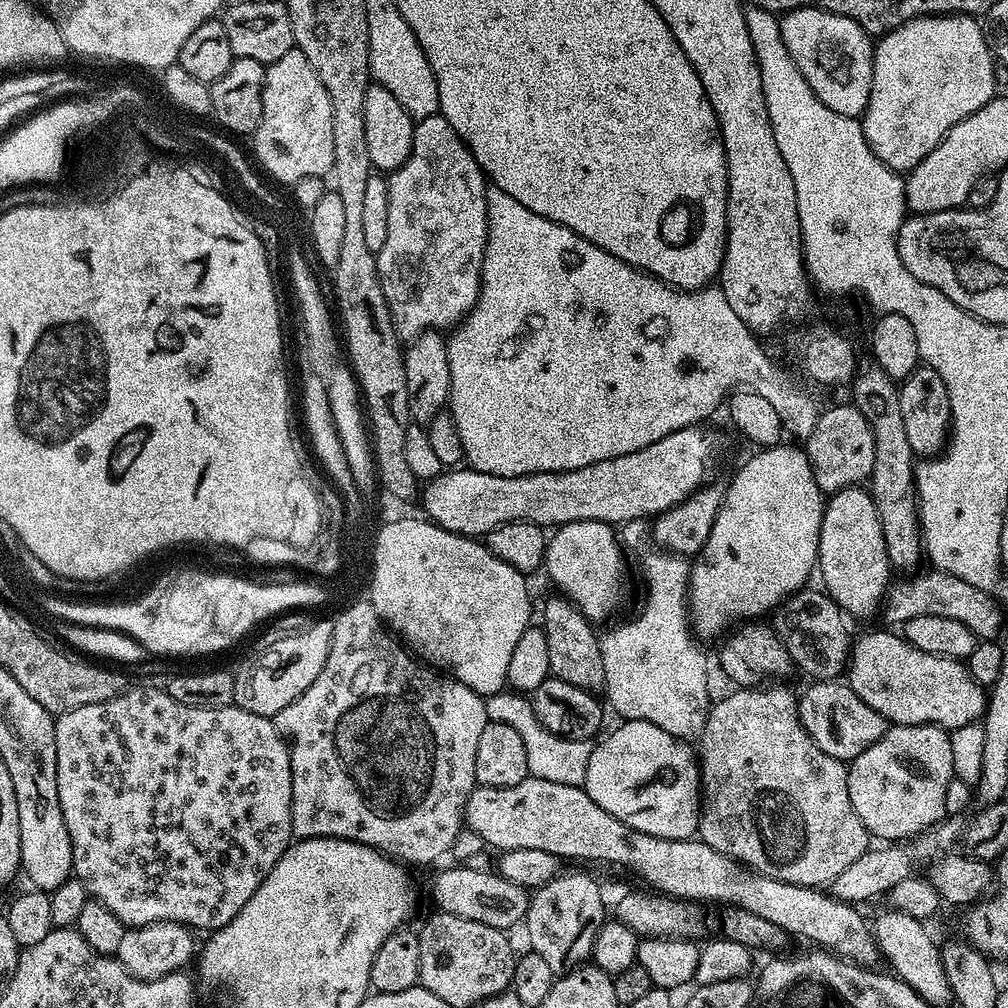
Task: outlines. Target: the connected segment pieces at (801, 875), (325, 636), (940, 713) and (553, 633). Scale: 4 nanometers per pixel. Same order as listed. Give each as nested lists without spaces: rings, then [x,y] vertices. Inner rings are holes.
[[[776,682],[773,684],[776,684],[773,688],[764,688],[768,686],[737,687],[732,690],[736,692],[722,697],[717,704],[715,701],[709,707],[704,729],[700,731],[698,737],[698,763],[700,765],[700,826],[698,836],[699,839],[706,842],[706,846],[732,857],[733,860],[747,866],[759,875],[797,884],[803,888],[828,886],[831,885],[834,878],[838,878],[838,874],[842,874],[842,870],[846,870],[846,866],[851,866],[857,858],[862,858],[862,854],[868,851],[870,834],[862,826],[862,822],[850,802],[848,769],[845,761],[836,760],[830,754],[818,750],[818,746],[810,738],[810,734],[804,729],[800,721],[797,693],[795,691],[792,693],[790,689],[783,688],[780,685],[783,683]],[[824,780],[836,780],[832,784],[833,790],[836,791],[836,797],[833,800],[831,794],[827,792],[828,784]]]
[[[320,620],[317,624],[309,623],[307,628],[298,634],[290,634],[276,642],[261,647],[257,656],[252,656],[236,677],[235,707],[250,710],[250,714],[275,718],[278,710],[286,710],[294,698],[298,698],[310,686],[314,686],[314,678],[322,674],[322,666],[326,666],[326,654],[330,654],[332,641],[332,620]]]
[[[884,630],[888,632],[868,632],[865,636],[855,637],[854,643],[850,648],[848,657],[848,667],[846,669],[846,683],[849,688],[854,690],[854,694],[858,694],[858,698],[862,698],[862,702],[866,702],[866,706],[870,706],[870,710],[878,710],[878,714],[882,714],[885,720],[893,725],[898,724],[936,724],[939,728],[951,730],[953,728],[961,728],[967,724],[975,724],[984,715],[984,706],[986,703],[986,692],[981,684],[974,682],[974,678],[970,678],[967,667],[959,660],[951,660],[945,656],[938,654],[926,654],[926,650],[918,650],[914,646],[910,646],[904,641],[903,635],[894,633],[892,630]]]
[[[552,594],[544,604],[542,627],[546,634],[549,670],[562,682],[578,686],[593,694],[603,693],[606,669],[602,667],[600,636],[595,632],[593,621],[585,618],[583,612],[567,596]]]

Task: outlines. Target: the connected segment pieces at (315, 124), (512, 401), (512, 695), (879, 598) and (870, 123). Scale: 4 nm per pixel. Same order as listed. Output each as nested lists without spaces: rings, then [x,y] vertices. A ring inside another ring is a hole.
[[[293,46],[278,62],[267,65],[264,69],[264,89],[262,90],[262,118],[254,133],[256,140],[255,163],[264,167],[276,180],[285,186],[298,182],[298,178],[311,176],[327,177],[334,162],[334,118],[330,114],[330,94],[322,86],[322,78],[314,74],[314,66],[306,62],[306,54]]]
[[[488,187],[486,206],[488,237],[480,271],[480,293],[472,311],[447,337],[450,390],[446,408],[454,418],[454,426],[458,428],[467,467],[495,476],[569,472],[606,458],[618,458],[622,454],[642,450],[642,446],[650,446],[650,442],[658,442],[666,438],[666,434],[699,425],[719,404],[721,407],[731,393],[744,388],[744,364],[736,364],[738,350],[722,350],[712,358],[712,326],[708,321],[708,307],[712,300],[708,297],[707,287],[681,290],[666,284],[657,276],[622,262],[622,258],[614,258],[614,254],[594,246],[594,242],[582,238],[574,230],[550,218],[542,218],[542,214],[534,214],[534,210],[526,210],[522,202],[510,198],[510,194],[501,188]]]
[[[505,690],[496,692],[485,699],[489,721],[501,721],[513,726],[518,734],[522,734],[522,742],[526,745],[527,766],[529,775],[538,780],[560,782],[562,785],[582,786],[589,765],[593,743],[587,740],[571,740],[568,737],[555,735],[546,730],[537,715],[534,714],[531,701],[521,693]]]
[[[857,486],[831,493],[824,505],[820,527],[818,576],[824,579],[823,591],[849,617],[872,616],[875,612],[877,615],[884,603],[884,593],[890,587],[888,572],[886,542],[871,491]]]
[[[972,14],[915,16],[913,20],[908,20],[902,26],[890,30],[875,41],[872,54],[872,89],[862,117],[864,137],[870,146],[870,150],[874,150],[878,159],[886,166],[893,168],[894,171],[901,174],[911,172],[914,166],[918,166],[918,162],[922,162],[922,158],[926,158],[926,154],[930,154],[930,150],[934,150],[934,146],[938,146],[938,142],[942,142],[942,138],[946,138],[946,134],[953,126],[962,122],[962,118],[974,114],[974,110],[989,104],[997,95],[996,72],[998,73],[998,68],[994,63],[992,49],[986,39],[985,29],[982,27],[981,21],[979,24],[976,20],[979,19]]]

